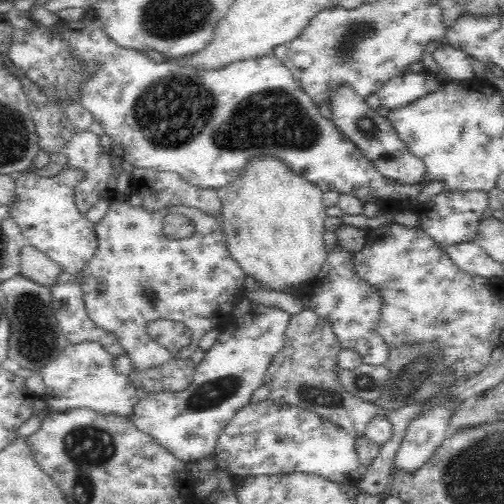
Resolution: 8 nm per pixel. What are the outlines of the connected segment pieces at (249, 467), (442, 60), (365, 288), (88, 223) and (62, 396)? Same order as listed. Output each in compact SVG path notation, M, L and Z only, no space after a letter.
M269 398L258 404L248 403L224 430L220 432L216 451L212 455L217 468L237 478L268 473L301 472L323 476L332 482L348 485L357 479L360 466L356 451L356 437L339 426L320 418L313 412L285 404L274 404Z
M444 44L433 52L438 68L455 81L470 80L476 76L472 68L471 57L462 49Z
M341 246L336 250L328 251L328 260L326 260L326 264L322 266L322 270L317 274L316 280L302 286L297 294L298 297L302 299L305 309L316 312L318 316L330 322L343 348L354 348L362 355L363 364L382 366L387 363L390 348L374 333L374 328L376 328L376 323L378 323L378 316L380 316L382 299L380 299L380 296L378 296L378 293L373 288L370 288L368 284L357 275L353 267L350 251L341 248Z
M64 168L51 177L38 176L32 171L23 173L15 179L15 195L9 206L9 215L27 244L43 252L60 273L78 278L98 250L95 224L75 205L76 186L84 177L88 178L88 171L75 168Z
M94 342L69 344L38 372L47 388L41 397L48 403L49 412L64 413L87 408L96 414L130 417L140 398L129 378L114 372L112 362L113 357L100 344Z

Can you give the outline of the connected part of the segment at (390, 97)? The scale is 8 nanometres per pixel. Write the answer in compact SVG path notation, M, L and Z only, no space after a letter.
M406 71L399 77L391 78L376 92L381 106L390 111L397 110L440 88L435 74L430 72L412 73Z

